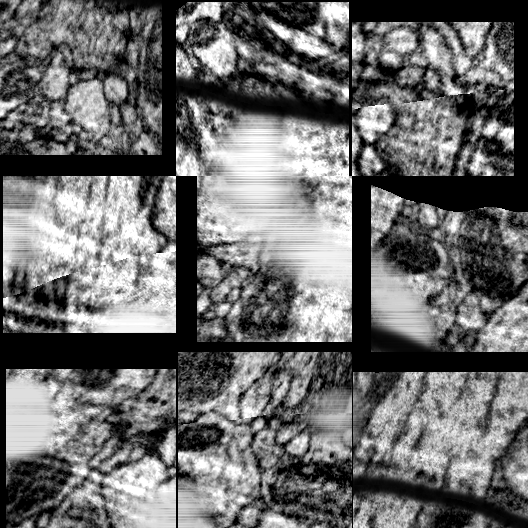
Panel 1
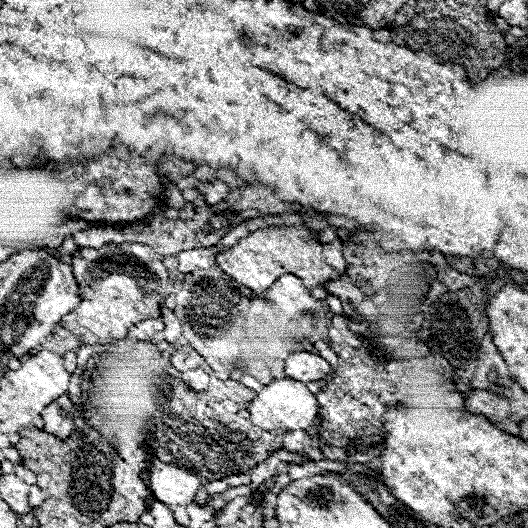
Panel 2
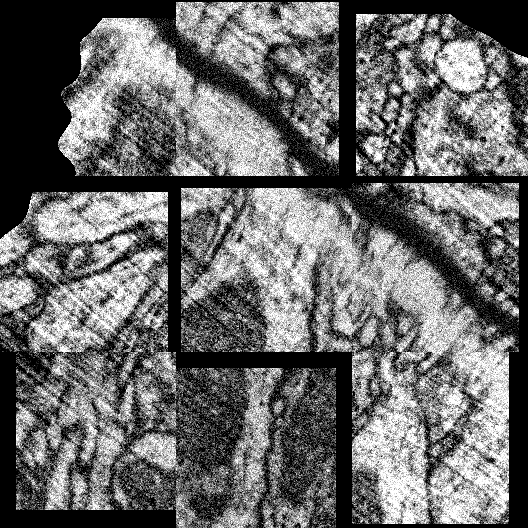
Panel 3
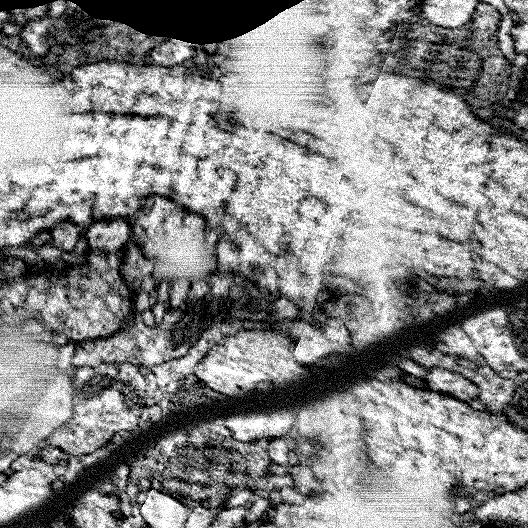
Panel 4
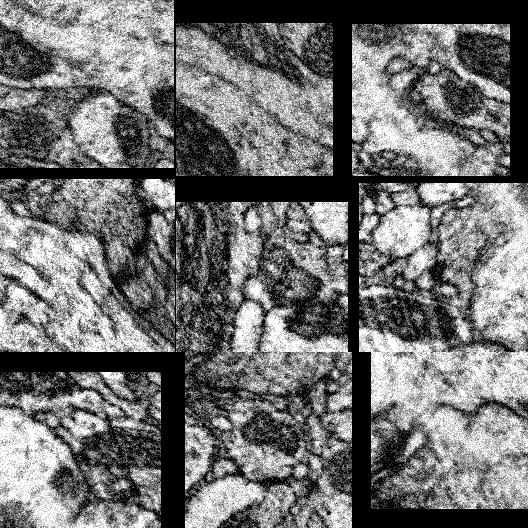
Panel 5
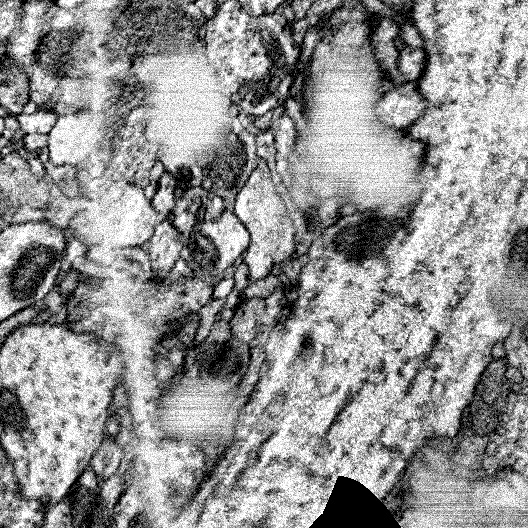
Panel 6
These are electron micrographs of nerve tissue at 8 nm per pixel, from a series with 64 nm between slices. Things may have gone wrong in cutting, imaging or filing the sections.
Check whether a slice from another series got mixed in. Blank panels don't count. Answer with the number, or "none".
3

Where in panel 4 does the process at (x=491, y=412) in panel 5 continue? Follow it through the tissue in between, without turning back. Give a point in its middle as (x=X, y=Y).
(x=156, y=226)

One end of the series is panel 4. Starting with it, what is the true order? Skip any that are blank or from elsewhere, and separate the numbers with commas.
4, 2, 6, 1, 5

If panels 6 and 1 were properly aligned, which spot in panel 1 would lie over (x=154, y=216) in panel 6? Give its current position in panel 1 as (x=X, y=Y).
(x=69, y=103)

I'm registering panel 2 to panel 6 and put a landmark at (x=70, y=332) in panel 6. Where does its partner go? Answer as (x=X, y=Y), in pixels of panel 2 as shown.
(x=379, y=442)

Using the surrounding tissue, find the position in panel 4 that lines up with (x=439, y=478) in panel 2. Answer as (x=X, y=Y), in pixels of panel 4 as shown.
(x=422, y=457)

